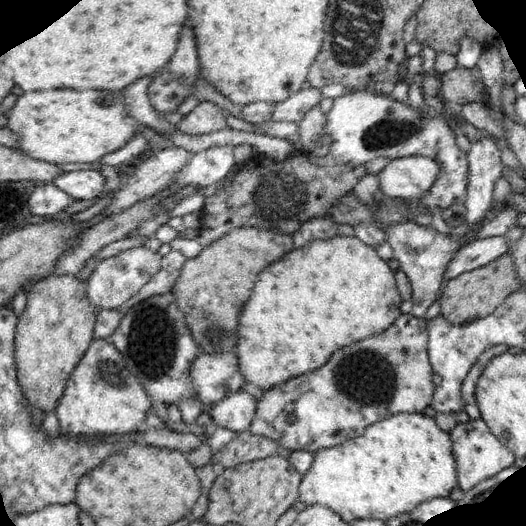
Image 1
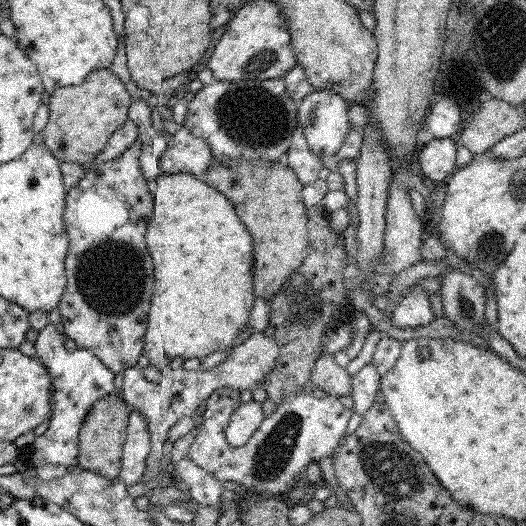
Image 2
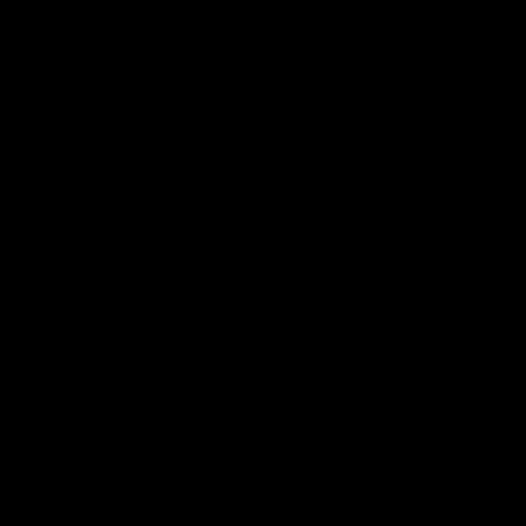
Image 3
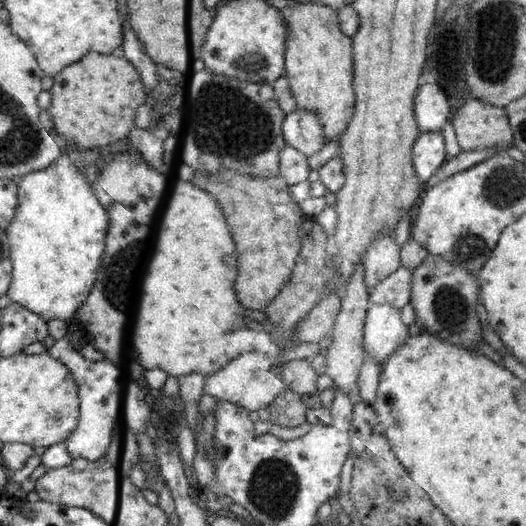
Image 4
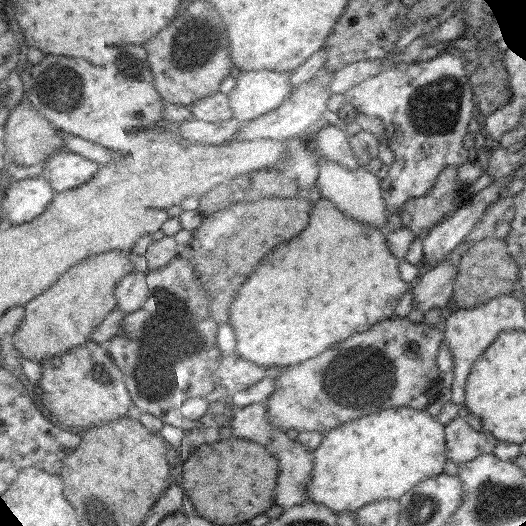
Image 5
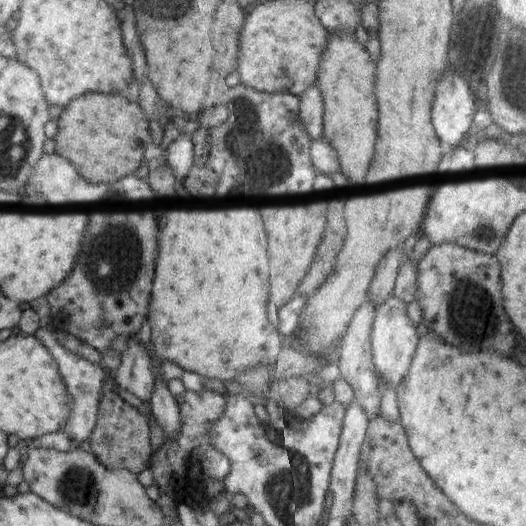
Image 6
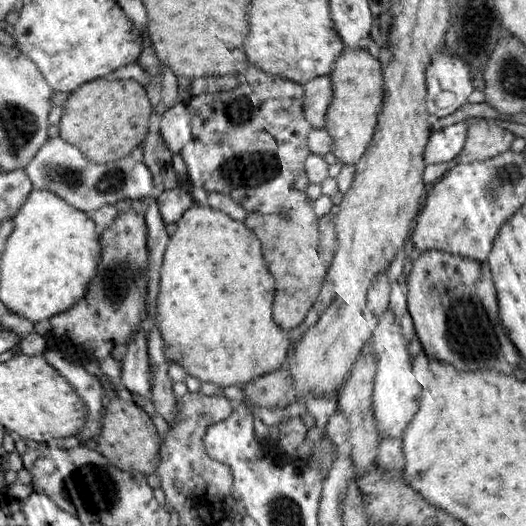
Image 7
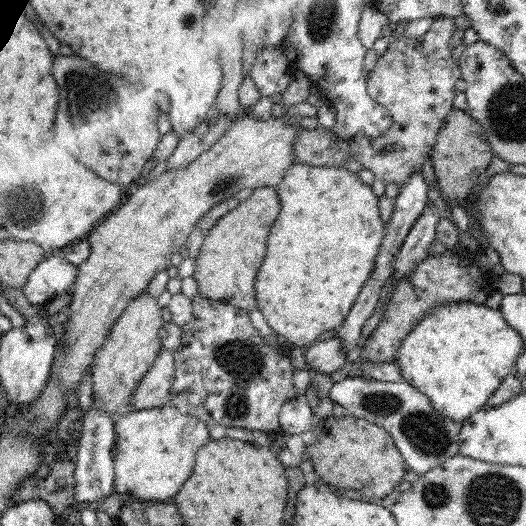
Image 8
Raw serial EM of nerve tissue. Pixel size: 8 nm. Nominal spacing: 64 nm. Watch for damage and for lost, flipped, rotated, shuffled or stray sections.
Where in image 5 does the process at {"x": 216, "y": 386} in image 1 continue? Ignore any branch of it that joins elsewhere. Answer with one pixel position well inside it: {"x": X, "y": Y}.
{"x": 239, "y": 373}

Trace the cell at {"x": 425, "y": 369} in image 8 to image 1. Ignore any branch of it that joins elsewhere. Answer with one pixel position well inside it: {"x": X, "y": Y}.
{"x": 405, "y": 457}

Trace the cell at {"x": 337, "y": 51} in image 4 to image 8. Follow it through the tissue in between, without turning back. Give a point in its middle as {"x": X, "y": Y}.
{"x": 131, "y": 345}

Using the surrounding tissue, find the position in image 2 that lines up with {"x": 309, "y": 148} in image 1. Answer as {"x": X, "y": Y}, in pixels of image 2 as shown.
{"x": 322, "y": 364}

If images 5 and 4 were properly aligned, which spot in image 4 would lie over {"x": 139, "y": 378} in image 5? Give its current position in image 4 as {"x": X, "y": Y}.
{"x": 227, "y": 93}

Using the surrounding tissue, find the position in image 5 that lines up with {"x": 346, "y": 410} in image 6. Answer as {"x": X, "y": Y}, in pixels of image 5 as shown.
{"x": 350, "y": 88}

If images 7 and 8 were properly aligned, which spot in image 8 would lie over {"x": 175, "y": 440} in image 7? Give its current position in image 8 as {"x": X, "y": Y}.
{"x": 420, "y": 135}

